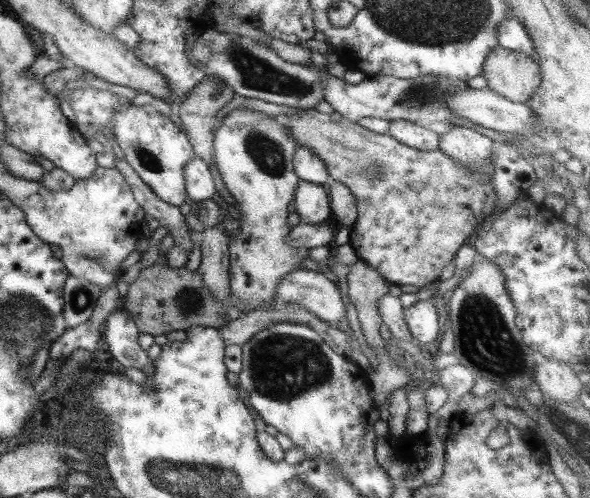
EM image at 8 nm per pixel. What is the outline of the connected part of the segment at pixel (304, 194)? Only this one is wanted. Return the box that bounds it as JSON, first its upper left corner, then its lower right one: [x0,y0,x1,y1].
[293,180,331,223]

